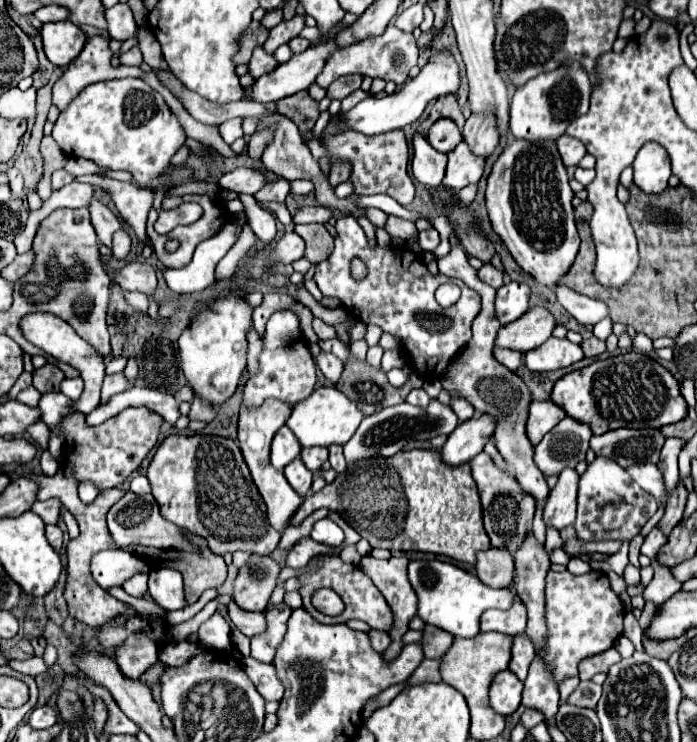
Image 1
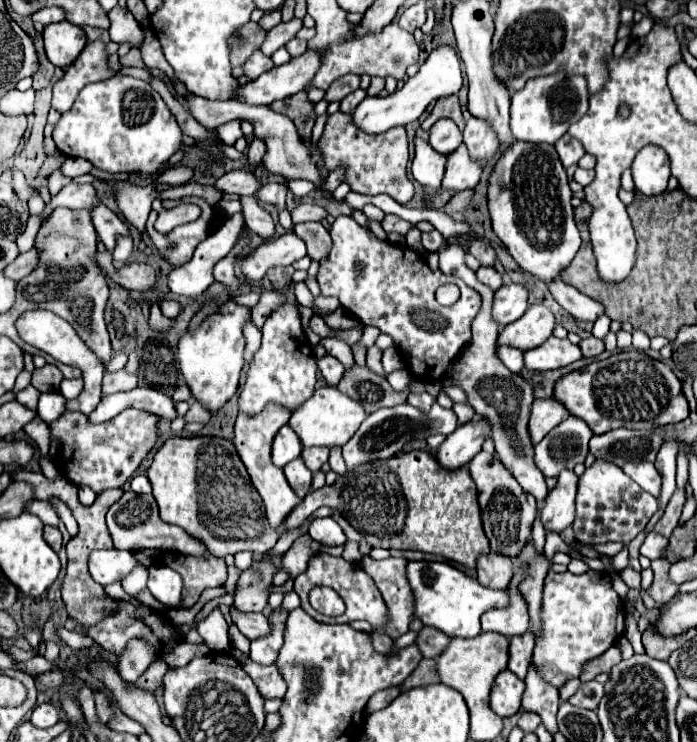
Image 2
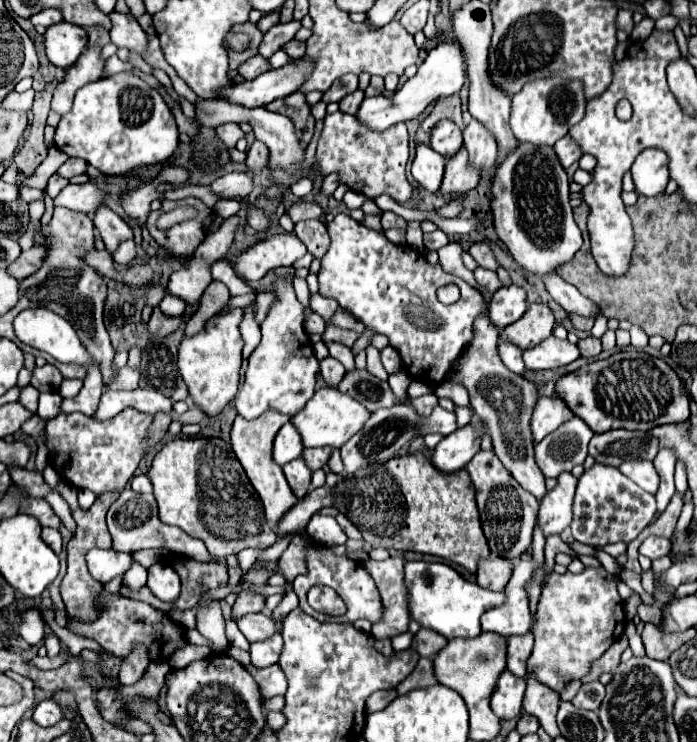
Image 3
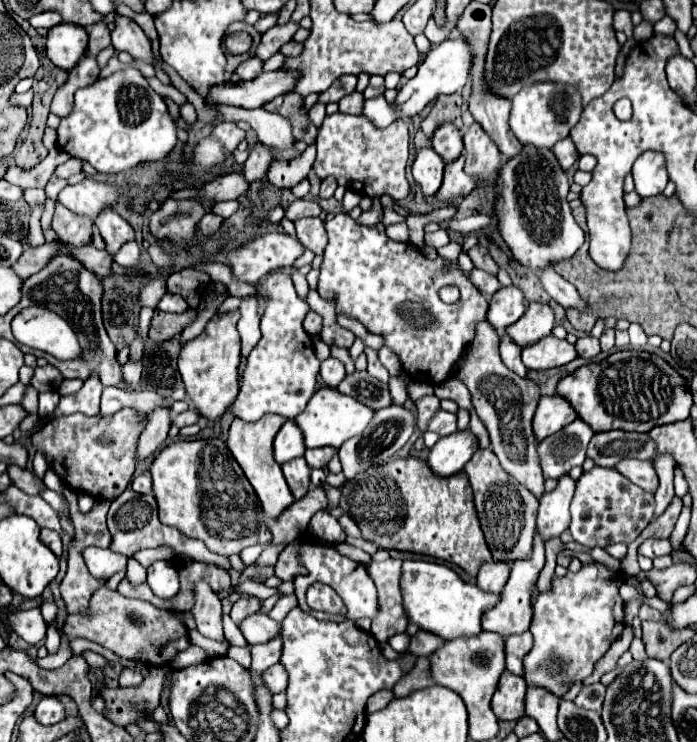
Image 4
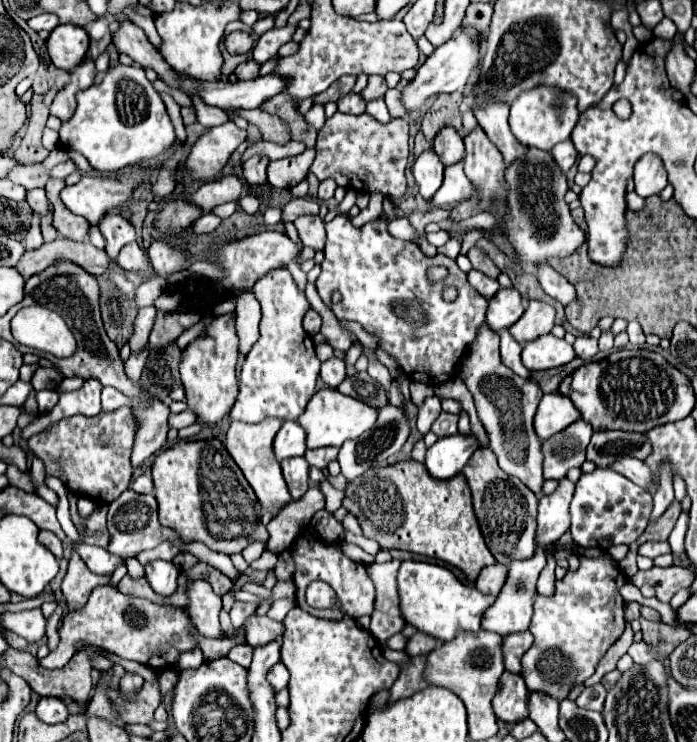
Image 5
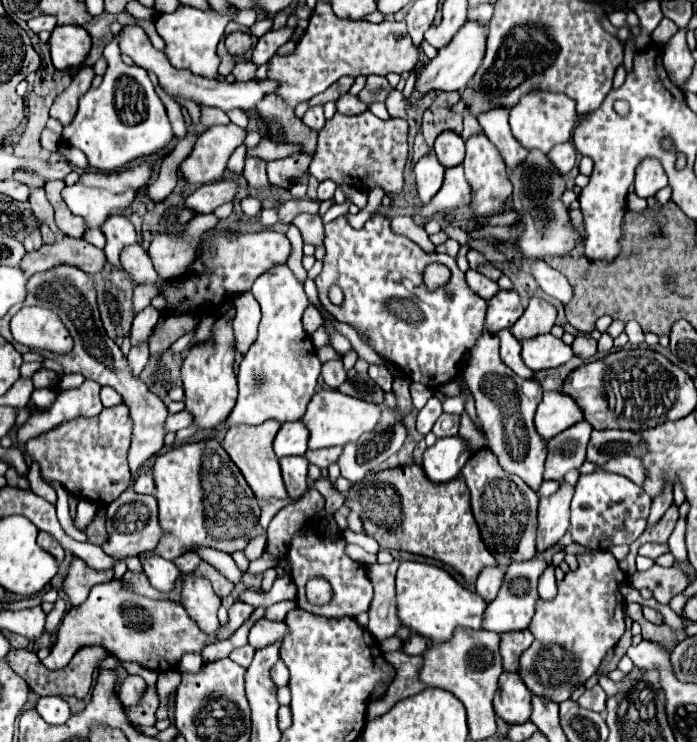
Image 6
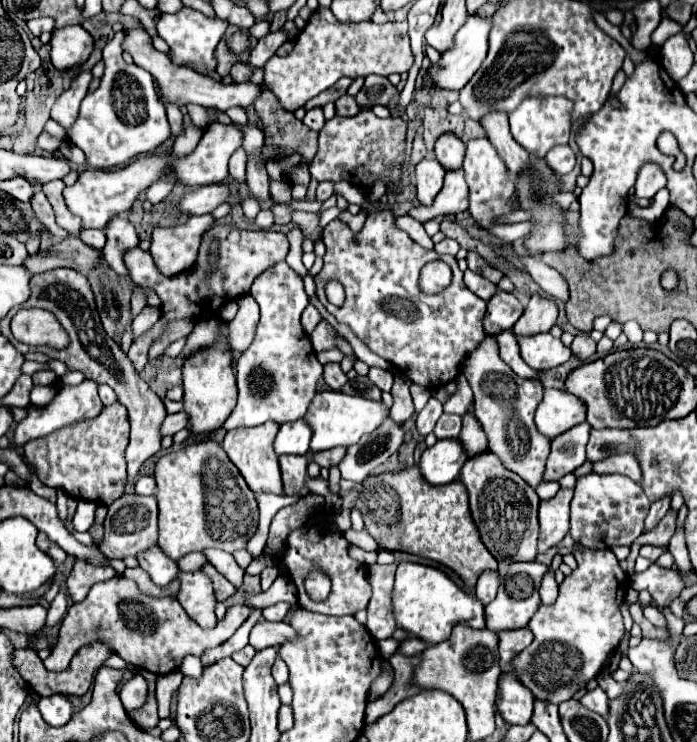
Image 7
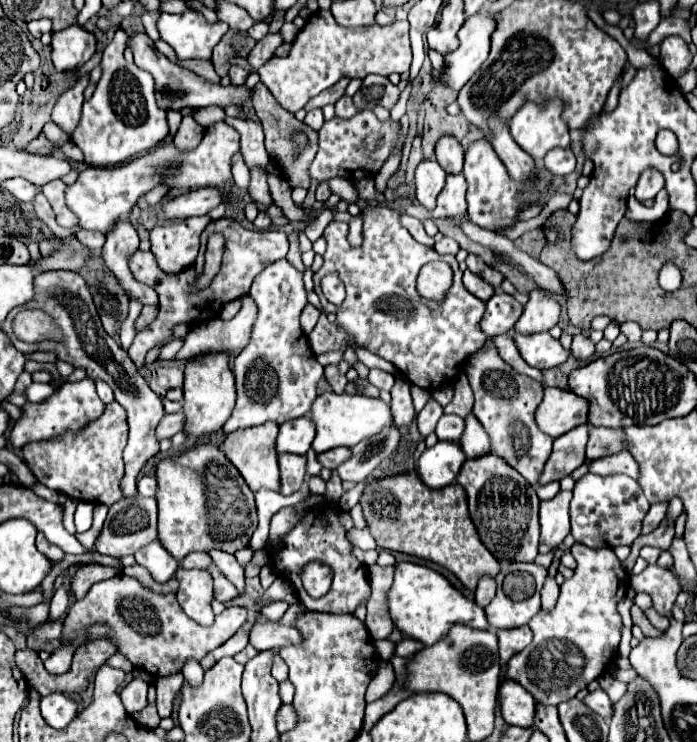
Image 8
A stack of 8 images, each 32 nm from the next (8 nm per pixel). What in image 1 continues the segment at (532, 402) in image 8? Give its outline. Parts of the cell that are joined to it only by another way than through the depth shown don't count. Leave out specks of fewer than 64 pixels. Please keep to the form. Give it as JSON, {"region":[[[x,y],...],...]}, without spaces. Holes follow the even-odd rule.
{"region":[[[452,244],[450,252],[438,260],[438,270],[446,276],[460,278],[468,288],[476,290],[482,296],[482,310],[472,324],[472,340],[458,354],[458,358],[448,366],[446,374],[440,378],[442,386],[444,386],[444,390],[462,392],[462,396],[476,408],[478,414],[490,414],[496,418],[494,440],[496,440],[498,452],[502,454],[508,468],[514,472],[516,480],[522,486],[528,486],[528,492],[538,502],[542,502],[548,498],[550,490],[548,490],[544,474],[534,464],[534,456],[532,456],[534,446],[530,444],[528,434],[526,434],[526,420],[528,420],[528,408],[532,402],[532,392],[520,376],[510,372],[506,366],[502,366],[494,358],[494,340],[496,340],[496,334],[500,328],[500,322],[494,318],[494,294],[496,294],[496,290],[492,286],[480,282],[480,278],[476,276],[476,270],[468,264],[466,252],[460,244]]]}

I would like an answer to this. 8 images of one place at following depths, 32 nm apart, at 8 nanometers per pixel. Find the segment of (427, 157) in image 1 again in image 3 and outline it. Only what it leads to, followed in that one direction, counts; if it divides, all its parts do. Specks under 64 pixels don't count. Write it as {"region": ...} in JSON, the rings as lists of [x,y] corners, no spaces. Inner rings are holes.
{"region":[[[418,144],[416,146],[416,158],[412,162],[412,176],[414,180],[426,190],[426,192],[438,192],[442,174],[444,174],[446,158],[434,152],[430,146]]]}

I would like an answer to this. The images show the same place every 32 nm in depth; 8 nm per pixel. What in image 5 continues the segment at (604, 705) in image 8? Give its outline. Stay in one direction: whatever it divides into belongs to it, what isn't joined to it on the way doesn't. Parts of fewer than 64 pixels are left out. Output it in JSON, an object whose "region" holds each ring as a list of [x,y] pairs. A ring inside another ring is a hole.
{"region":[[[594,684],[590,688],[584,688],[584,692],[578,696],[576,704],[580,708],[588,708],[588,710],[596,710],[602,712],[604,710],[604,698],[606,698],[606,690],[602,684]]]}

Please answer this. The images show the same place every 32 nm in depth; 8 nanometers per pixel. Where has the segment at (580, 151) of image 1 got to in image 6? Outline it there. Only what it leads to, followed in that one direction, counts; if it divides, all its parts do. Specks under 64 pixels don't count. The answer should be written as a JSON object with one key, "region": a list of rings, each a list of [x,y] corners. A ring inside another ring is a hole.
{"region":[[[570,142],[558,144],[556,148],[552,148],[552,150],[548,152],[548,160],[550,160],[552,166],[556,166],[556,170],[564,176],[564,174],[568,174],[568,172],[574,168],[574,164],[576,164],[576,150],[574,150],[574,146],[572,146]]]}

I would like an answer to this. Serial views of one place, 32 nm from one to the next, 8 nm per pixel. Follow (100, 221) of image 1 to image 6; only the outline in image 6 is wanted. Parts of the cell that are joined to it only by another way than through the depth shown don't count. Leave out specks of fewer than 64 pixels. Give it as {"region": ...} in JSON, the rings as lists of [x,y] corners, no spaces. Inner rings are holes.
{"region":[[[114,214],[110,216],[104,226],[102,226],[102,232],[106,236],[106,248],[104,248],[104,254],[106,254],[106,260],[116,268],[116,270],[124,270],[122,264],[120,264],[120,252],[122,248],[126,246],[132,246],[138,242],[136,238],[136,230],[132,226],[132,222],[122,216],[122,214]]]}

